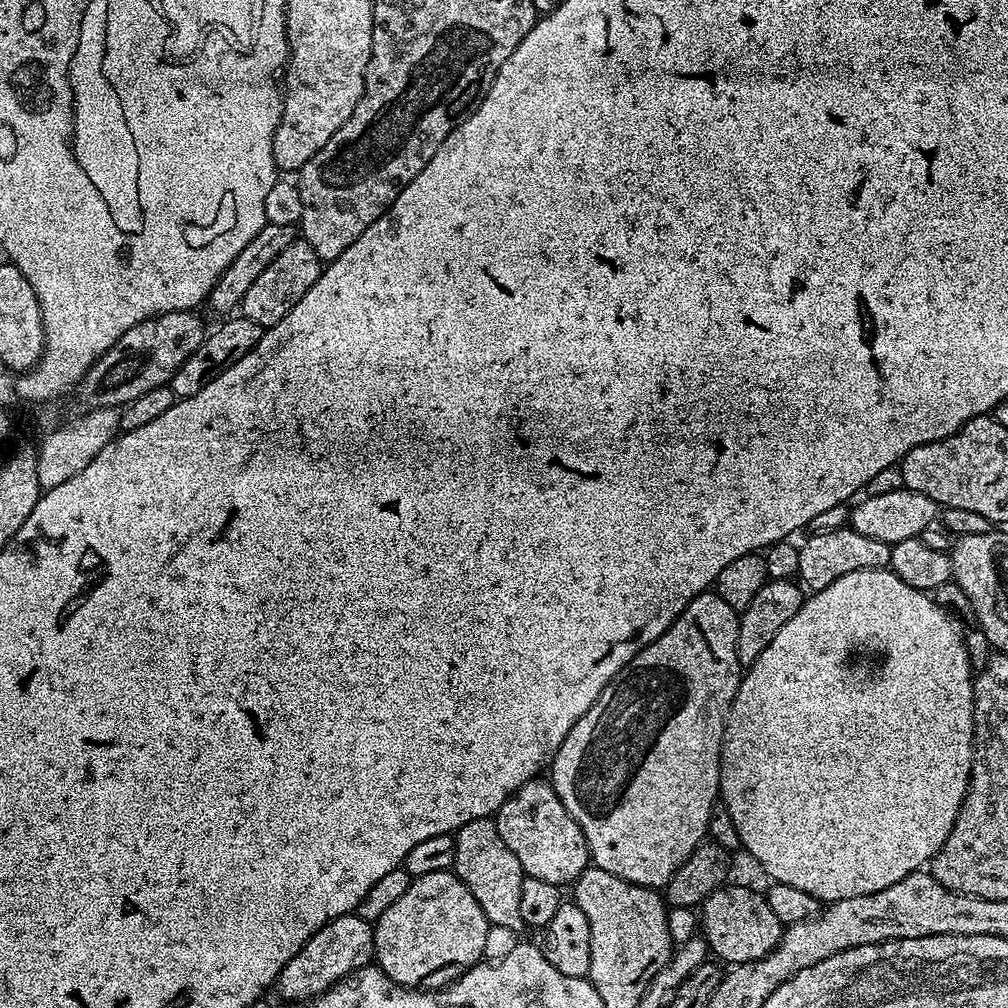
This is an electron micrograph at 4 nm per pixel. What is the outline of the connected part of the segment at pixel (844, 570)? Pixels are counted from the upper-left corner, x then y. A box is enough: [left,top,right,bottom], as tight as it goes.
[796,526,892,593]

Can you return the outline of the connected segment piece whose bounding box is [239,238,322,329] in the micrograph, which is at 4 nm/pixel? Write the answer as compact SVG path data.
M294 238L290 246L286 246L286 250L282 250L282 254L278 254L278 258L274 258L274 262L270 262L270 266L266 266L258 278L254 278L250 290L246 290L242 298L239 311L250 318L250 322L258 322L261 328L272 328L282 322L282 318L286 318L294 306L298 306L302 294L306 294L306 290L318 282L321 271L322 262L318 254L314 254L314 246L302 238Z

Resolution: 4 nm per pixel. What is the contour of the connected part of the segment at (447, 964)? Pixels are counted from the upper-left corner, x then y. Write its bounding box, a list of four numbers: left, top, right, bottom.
[374,871,490,990]

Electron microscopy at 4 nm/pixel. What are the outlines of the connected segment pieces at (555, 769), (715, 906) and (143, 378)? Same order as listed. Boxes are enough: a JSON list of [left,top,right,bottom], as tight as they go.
[[550,591,742,889],[699,884,785,966],[78,311,206,410]]

